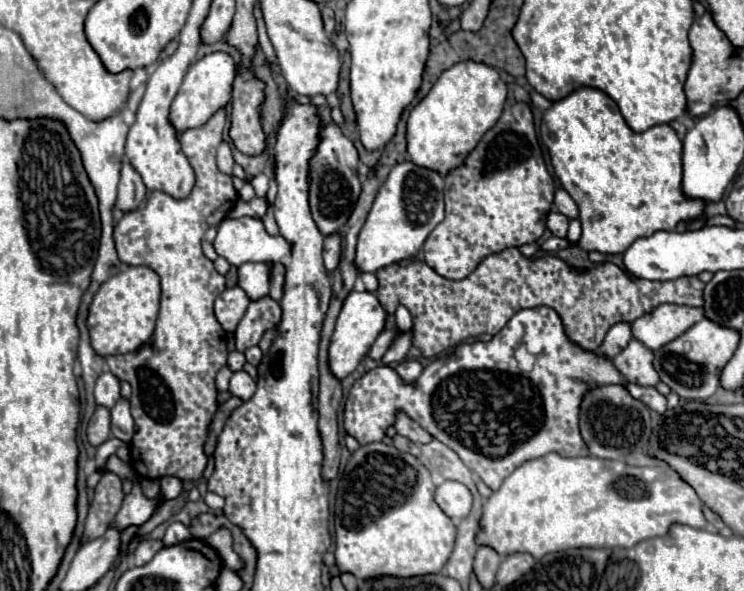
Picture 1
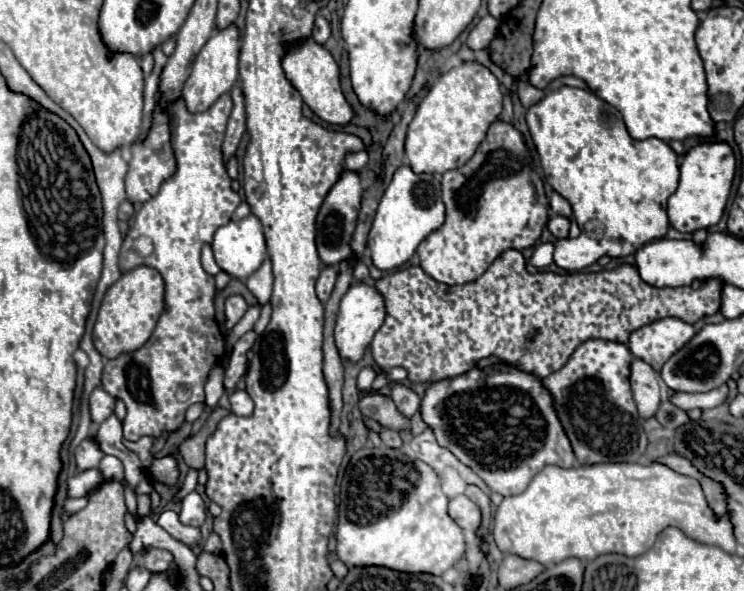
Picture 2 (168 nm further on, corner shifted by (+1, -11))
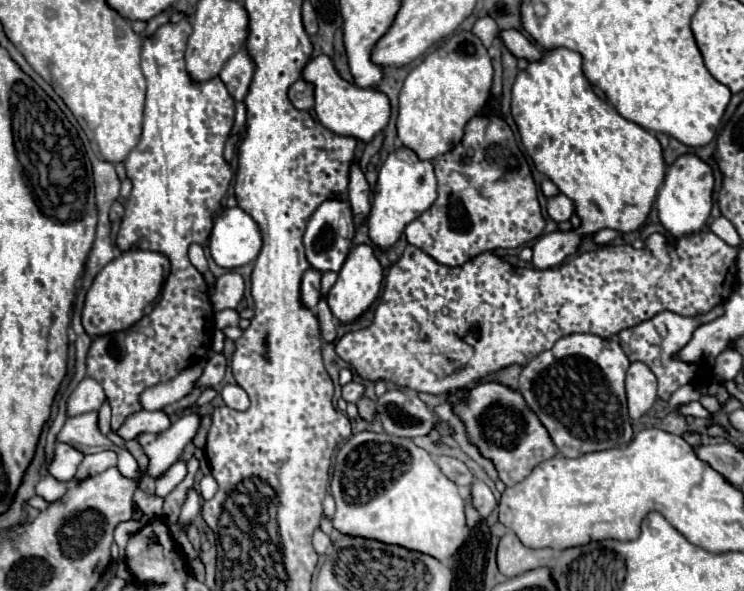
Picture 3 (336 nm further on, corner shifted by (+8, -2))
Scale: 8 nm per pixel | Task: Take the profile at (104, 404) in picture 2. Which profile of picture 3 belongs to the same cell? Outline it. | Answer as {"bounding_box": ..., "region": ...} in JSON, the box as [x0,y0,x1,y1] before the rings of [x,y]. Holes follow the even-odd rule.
{"bounding_box":[67,377,105,415],"region":[[[85,377],[67,401],[67,415],[81,415],[87,411],[99,411],[103,401],[105,401],[103,387],[95,379]]]}

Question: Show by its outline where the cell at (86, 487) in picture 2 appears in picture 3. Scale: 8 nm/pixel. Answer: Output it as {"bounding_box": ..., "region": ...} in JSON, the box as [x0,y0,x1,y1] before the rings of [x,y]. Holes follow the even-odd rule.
{"bounding_box":[37,475,69,501],"region":[[[47,475],[39,481],[37,495],[41,495],[47,501],[57,501],[67,493],[67,489],[69,489],[69,481],[59,481],[59,479]]]}

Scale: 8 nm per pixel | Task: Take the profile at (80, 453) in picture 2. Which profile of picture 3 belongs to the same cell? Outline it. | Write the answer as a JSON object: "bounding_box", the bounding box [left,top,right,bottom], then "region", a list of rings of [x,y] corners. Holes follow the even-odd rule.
{"bounding_box":[49,443,83,481],"region":[[[57,443],[55,447],[55,459],[49,465],[49,473],[57,477],[59,481],[69,481],[75,477],[79,463],[83,461],[83,453],[67,443]]]}

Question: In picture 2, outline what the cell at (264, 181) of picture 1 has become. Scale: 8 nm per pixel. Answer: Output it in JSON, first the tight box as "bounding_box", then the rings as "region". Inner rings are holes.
{"bounding_box":[212,216,266,278],"region":[[[246,216],[216,230],[212,242],[216,264],[234,278],[248,278],[266,258],[262,224],[256,216]]]}

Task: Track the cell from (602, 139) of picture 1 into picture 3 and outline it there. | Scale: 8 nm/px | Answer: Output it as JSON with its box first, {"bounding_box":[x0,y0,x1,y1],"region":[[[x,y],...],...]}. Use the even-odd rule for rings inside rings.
{"bounding_box":[511,47,667,269],"region":[[[561,47],[561,49],[555,49],[555,51],[543,53],[543,59],[541,59],[539,63],[529,63],[527,69],[517,75],[517,81],[515,81],[515,85],[513,85],[511,113],[513,113],[513,117],[515,117],[515,123],[517,123],[519,131],[521,131],[521,141],[523,141],[527,153],[531,155],[531,159],[533,159],[533,163],[535,163],[535,169],[541,171],[543,175],[547,175],[547,177],[561,189],[563,195],[567,195],[571,201],[575,201],[577,215],[581,217],[581,225],[579,225],[577,229],[559,231],[559,233],[557,233],[557,231],[555,231],[555,233],[547,233],[545,237],[541,237],[541,239],[533,245],[533,265],[535,265],[537,269],[549,269],[549,267],[555,267],[555,265],[563,263],[565,257],[573,255],[573,253],[581,247],[581,243],[583,243],[583,239],[585,239],[587,235],[593,235],[593,233],[597,233],[599,229],[615,229],[615,231],[619,231],[619,233],[631,233],[631,231],[637,231],[637,229],[643,227],[647,215],[651,213],[653,199],[657,197],[657,189],[659,189],[661,183],[665,181],[665,169],[667,169],[667,167],[665,167],[665,161],[663,161],[661,143],[657,141],[657,137],[653,137],[653,133],[649,133],[647,129],[643,129],[643,127],[639,127],[639,125],[635,125],[635,123],[631,123],[631,121],[627,121],[627,119],[623,119],[623,117],[615,111],[613,105],[609,105],[605,99],[601,99],[599,95],[593,93],[589,81],[585,79],[583,71],[581,71],[581,55],[579,55],[579,53]]]}

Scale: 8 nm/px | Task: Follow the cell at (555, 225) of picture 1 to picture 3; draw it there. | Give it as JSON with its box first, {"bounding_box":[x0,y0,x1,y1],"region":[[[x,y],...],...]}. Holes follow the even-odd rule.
{"bounding_box":[547,195,575,221],"region":[[[557,195],[557,197],[551,197],[549,203],[547,203],[547,213],[553,221],[567,221],[573,213],[575,213],[575,205],[571,199],[567,199],[565,195]]]}

